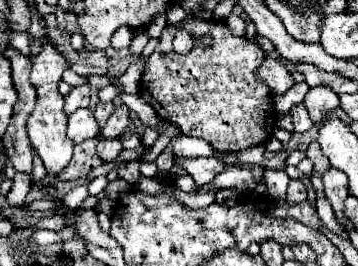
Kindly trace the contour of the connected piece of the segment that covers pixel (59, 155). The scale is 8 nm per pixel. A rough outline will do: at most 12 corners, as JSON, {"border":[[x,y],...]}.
{"border":[[51,47],[31,57],[37,105],[27,121],[51,187],[73,157],[59,81],[69,63]]}

